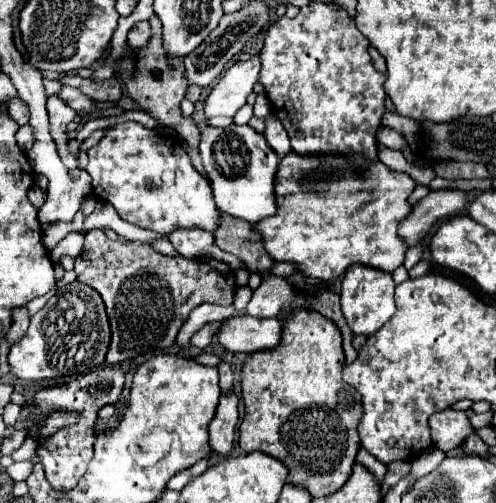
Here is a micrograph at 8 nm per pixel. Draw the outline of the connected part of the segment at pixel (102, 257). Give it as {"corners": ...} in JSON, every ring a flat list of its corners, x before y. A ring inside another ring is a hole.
{"corners":[[92,229,86,233,84,251,88,267,82,275,78,275,80,283,90,285,96,289,106,305,110,327,112,327,112,341,110,351,106,355,106,365,116,365,126,359,134,359,138,355,152,353,156,349,166,349,174,343,178,329,188,319,194,307,202,303,216,303,216,305,232,305,234,299,234,271,216,259,186,259,186,257,168,257,156,253,152,247,140,241,110,241,102,229]]}

